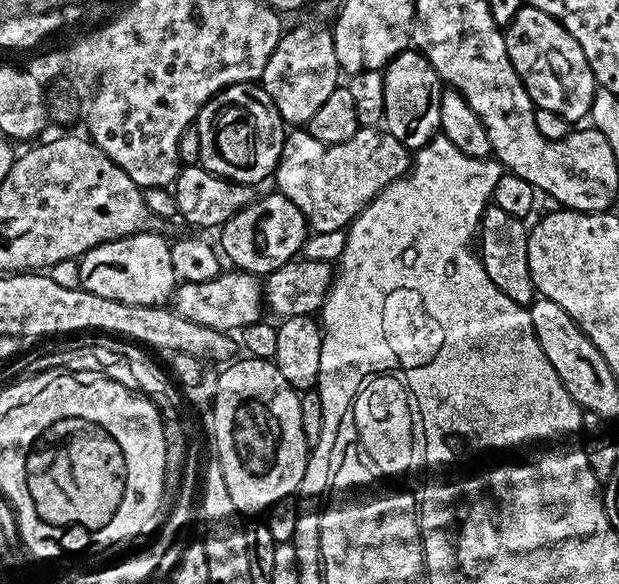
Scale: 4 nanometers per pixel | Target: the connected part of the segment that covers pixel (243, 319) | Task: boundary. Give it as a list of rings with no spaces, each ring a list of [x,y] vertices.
[[[237,268],[223,269],[212,280],[178,282],[172,295],[172,309],[184,316],[184,320],[204,324],[204,328],[216,328],[221,334],[240,332],[246,326],[263,321],[264,282],[259,275]]]

